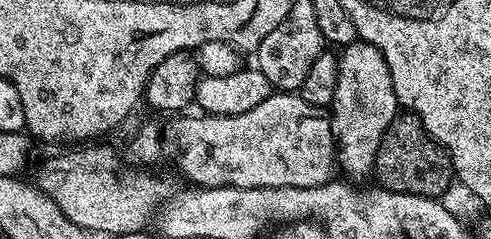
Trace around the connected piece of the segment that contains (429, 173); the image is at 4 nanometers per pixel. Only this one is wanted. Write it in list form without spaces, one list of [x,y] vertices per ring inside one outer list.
[[[398,113],[391,125],[387,125],[387,133],[383,133],[383,141],[379,141],[371,171],[377,174],[375,183],[378,187],[431,199],[443,196],[441,194],[455,183],[449,152],[430,137],[423,121],[412,113]]]

